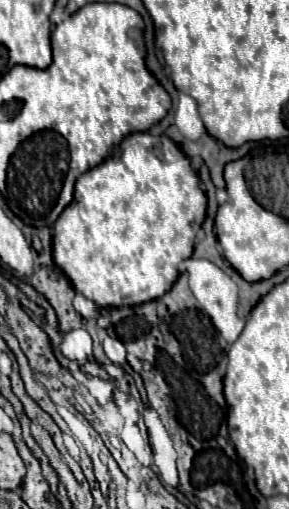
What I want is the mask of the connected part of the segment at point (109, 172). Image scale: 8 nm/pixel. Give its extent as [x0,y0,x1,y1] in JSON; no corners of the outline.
[53,133,207,307]

